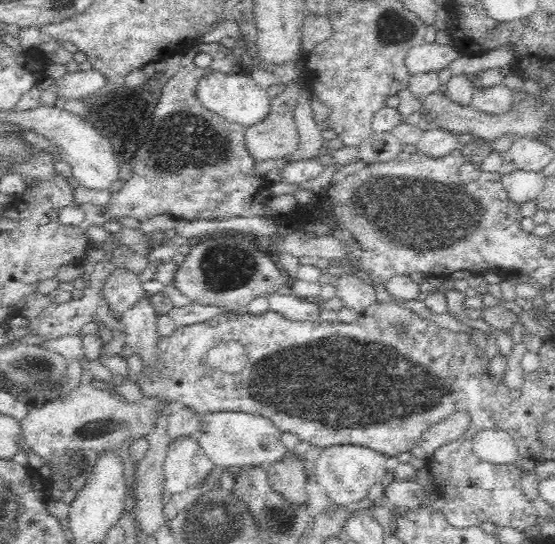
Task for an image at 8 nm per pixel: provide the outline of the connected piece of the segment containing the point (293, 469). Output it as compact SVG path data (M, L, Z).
M289 459L273 463L266 467L268 486L272 493L292 506L309 507L306 473L300 463Z

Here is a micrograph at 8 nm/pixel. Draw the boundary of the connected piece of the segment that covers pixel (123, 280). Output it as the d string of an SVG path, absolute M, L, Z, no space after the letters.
M113 269L106 279L103 292L107 298L109 310L114 312L114 318L118 321L148 295L142 287L140 276L132 270Z

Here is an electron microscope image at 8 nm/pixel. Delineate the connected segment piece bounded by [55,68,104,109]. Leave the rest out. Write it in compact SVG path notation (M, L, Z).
M79 70L70 74L58 74L58 89L60 97L55 106L62 109L65 100L78 99L85 94L94 92L103 85L104 77L96 70Z

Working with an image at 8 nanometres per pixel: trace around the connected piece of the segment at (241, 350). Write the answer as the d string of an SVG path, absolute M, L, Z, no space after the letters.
M236 339L215 344L207 352L206 362L217 372L238 374L247 364L246 345Z

